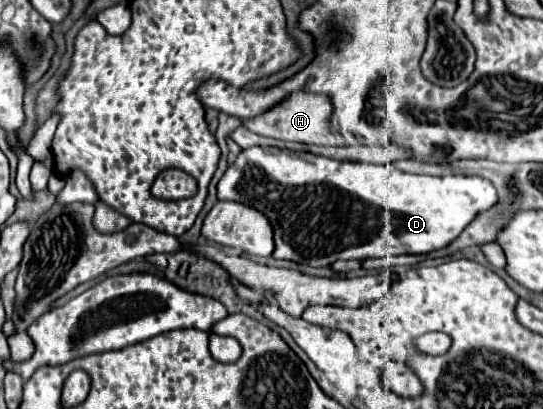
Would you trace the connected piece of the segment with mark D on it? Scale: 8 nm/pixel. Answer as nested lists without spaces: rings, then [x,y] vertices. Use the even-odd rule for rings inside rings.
[[[246,148],[238,154],[236,162],[232,166],[228,166],[228,170],[224,172],[224,176],[218,182],[218,200],[234,200],[234,202],[242,202],[242,204],[250,204],[256,210],[264,212],[272,226],[274,226],[274,242],[276,248],[272,252],[274,258],[282,258],[282,260],[294,260],[300,264],[310,264],[310,266],[330,266],[336,260],[350,260],[350,258],[358,258],[358,260],[366,260],[366,258],[384,258],[384,256],[400,256],[400,254],[426,254],[438,248],[448,246],[458,234],[460,230],[464,230],[478,214],[494,208],[498,204],[498,192],[496,188],[486,180],[486,178],[478,178],[478,176],[426,176],[426,174],[408,174],[398,170],[396,166],[376,166],[376,164],[362,164],[362,162],[348,162],[348,160],[332,160],[326,156],[314,156],[308,152],[292,152],[292,150],[282,150],[282,148]]]

